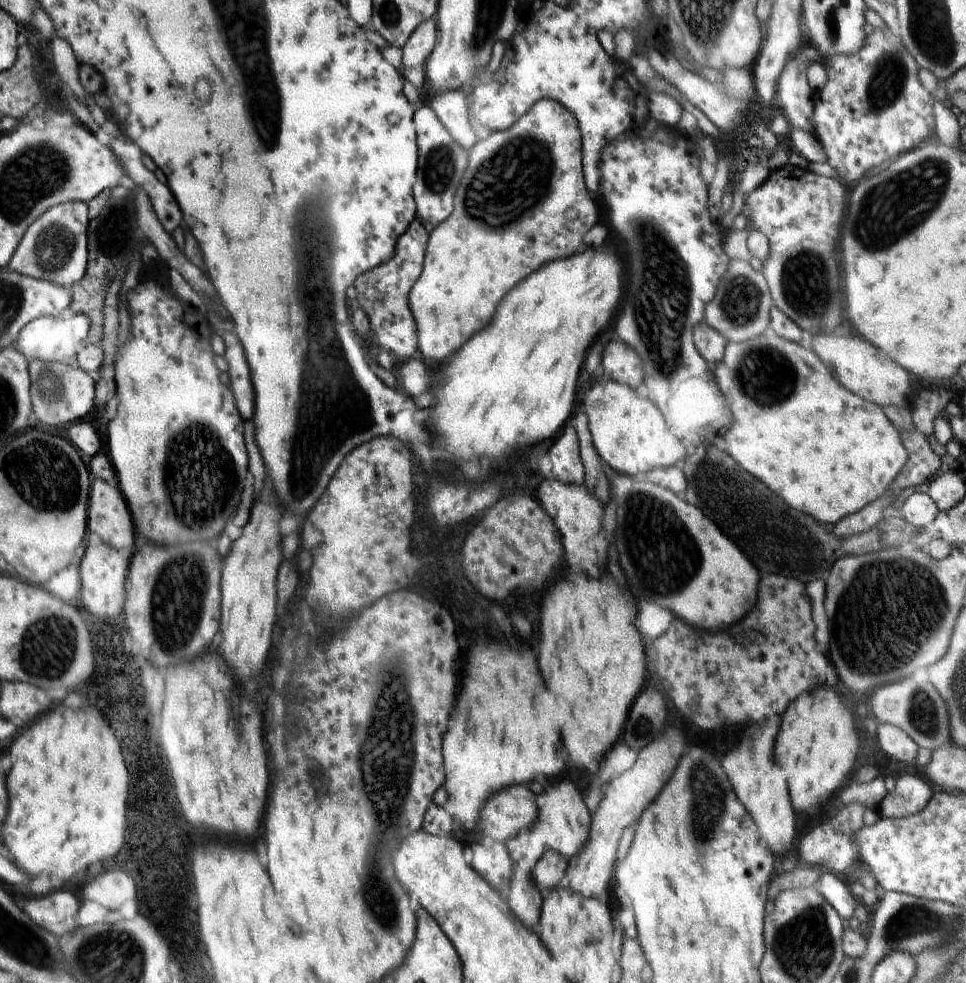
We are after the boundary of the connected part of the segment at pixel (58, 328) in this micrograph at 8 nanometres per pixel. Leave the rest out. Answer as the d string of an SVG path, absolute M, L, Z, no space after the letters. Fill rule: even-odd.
M70 314L68 318L35 318L20 332L15 347L28 358L33 357L43 361L58 361L61 363L76 362L88 333L91 319L85 314Z

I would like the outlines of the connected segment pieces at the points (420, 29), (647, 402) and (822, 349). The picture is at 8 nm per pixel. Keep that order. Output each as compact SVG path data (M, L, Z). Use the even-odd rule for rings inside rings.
M436 17L423 20L401 48L403 52L402 68L424 66L438 39L439 30Z
M602 378L588 390L584 400L594 446L605 466L618 474L642 478L656 467L674 467L678 460L686 456L686 450L682 442L668 432L658 407L646 393L636 389L610 378Z
M820 334L820 336L814 338L814 352L820 356L820 360L828 368L832 368L832 372L836 374L836 378L842 382L844 388L852 390L856 396L864 398L866 402L874 402L874 404L880 404L880 406L884 406L884 404L910 405L910 400L913 399L913 396L911 399L908 398L908 390L910 390L910 378L908 378L908 374L900 366L896 366L892 362L892 358L880 356L878 350L872 344L868 344L866 340L856 338L856 336L830 336L830 334Z

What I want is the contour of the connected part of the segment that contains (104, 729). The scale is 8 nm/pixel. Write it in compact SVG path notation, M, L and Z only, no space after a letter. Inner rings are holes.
M56 704L54 710L44 714L44 718L38 718L36 722L32 722L32 726L28 726L28 730L24 730L20 734L20 738L16 738L16 746L12 746L10 758L12 758L12 770L8 774L8 798L12 798L12 806L8 806L8 822L4 822L4 846L20 870L24 870L30 878L58 876L60 880L70 880L74 874L92 868L92 864L98 864L98 860L104 860L106 856L114 858L120 852L120 848L124 846L124 830L126 830L128 770L126 770L124 758L122 758L120 744L96 706L80 710L80 720L78 720L76 710L64 708L64 740L62 740L62 704Z

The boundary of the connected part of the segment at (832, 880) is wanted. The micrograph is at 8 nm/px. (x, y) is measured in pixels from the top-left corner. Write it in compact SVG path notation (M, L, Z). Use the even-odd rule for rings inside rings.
M821 872L815 886L842 920L849 920L854 916L858 898L852 896L835 873Z

